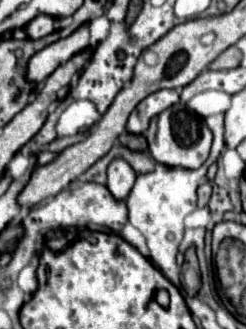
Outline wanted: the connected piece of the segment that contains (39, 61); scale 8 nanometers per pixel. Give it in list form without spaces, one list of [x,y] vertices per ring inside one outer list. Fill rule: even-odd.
[[[90,22],[82,24],[76,32],[70,36],[46,46],[44,50],[36,52],[28,62],[28,80],[32,82],[44,82],[62,62],[68,62],[72,56],[90,50]]]

